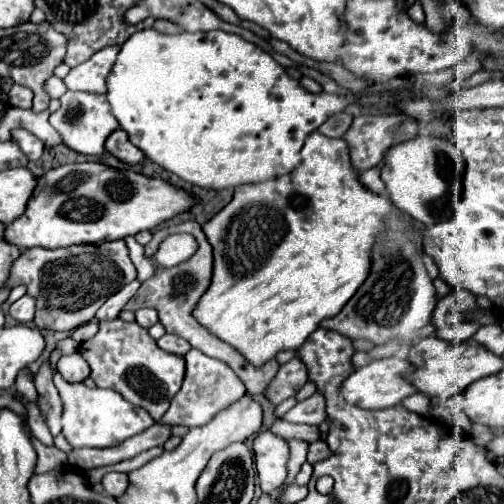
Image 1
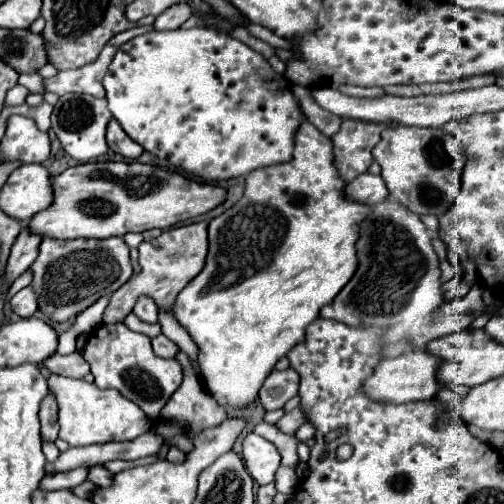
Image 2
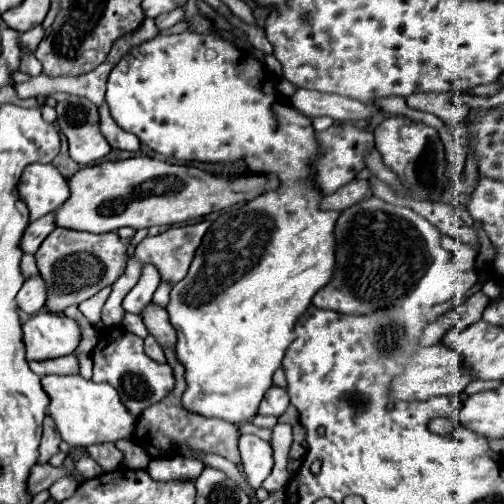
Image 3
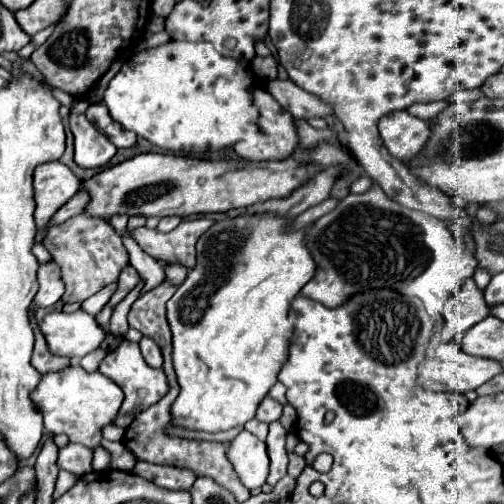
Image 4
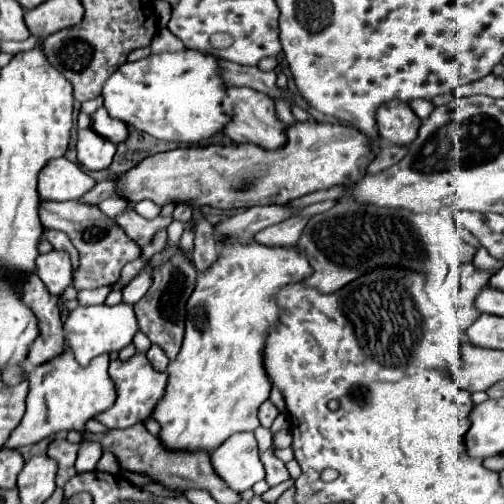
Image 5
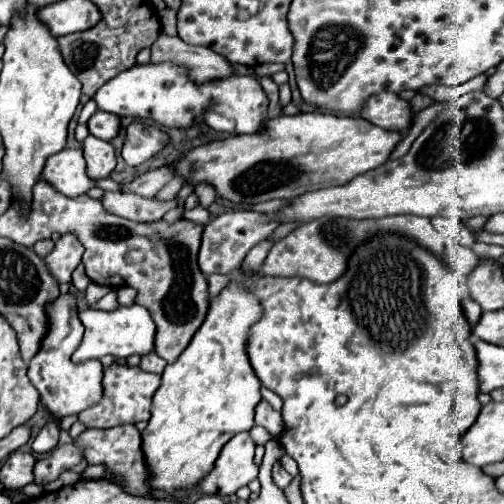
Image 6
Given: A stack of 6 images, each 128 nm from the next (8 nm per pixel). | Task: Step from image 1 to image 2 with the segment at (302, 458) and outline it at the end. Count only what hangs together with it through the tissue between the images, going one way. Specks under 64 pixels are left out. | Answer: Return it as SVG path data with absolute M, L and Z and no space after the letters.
M280 466L276 474L276 490L282 494L294 492L298 478L296 478L296 468L294 466Z

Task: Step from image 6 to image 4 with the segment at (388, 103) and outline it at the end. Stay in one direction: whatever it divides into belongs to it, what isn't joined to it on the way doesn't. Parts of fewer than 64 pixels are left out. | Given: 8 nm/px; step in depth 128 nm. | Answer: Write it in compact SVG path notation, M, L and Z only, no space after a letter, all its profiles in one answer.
M406 110L382 116L378 122L378 132L386 150L408 166L420 156L432 134L430 126L424 120L410 116Z

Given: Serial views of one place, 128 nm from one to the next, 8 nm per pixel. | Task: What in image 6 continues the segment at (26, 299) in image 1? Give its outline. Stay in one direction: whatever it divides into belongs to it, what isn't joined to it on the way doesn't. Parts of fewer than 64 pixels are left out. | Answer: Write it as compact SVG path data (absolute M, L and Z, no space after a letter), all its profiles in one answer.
M62 236L56 242L54 250L44 258L48 272L56 278L58 284L70 282L74 268L80 264L82 252L84 252L84 248L78 244L76 236Z

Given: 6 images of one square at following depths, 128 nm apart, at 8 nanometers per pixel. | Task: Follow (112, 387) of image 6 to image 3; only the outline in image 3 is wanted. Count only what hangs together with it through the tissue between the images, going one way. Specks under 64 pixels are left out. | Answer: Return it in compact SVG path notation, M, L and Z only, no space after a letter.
M112 328L102 332L98 344L94 346L90 354L94 362L94 382L108 382L114 386L122 398L122 402L130 408L132 414L140 416L148 406L160 402L176 384L174 372L168 364L158 364L156 360L150 360L144 356L144 342L140 336L124 330L124 328Z

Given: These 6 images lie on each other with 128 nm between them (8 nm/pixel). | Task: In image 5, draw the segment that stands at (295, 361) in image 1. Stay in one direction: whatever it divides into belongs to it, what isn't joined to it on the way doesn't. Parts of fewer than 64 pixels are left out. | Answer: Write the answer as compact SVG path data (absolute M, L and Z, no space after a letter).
M266 400L266 402L258 408L258 418L260 418L260 424L262 424L264 428L270 428L270 424L274 422L276 416L278 416L278 408L276 408L270 400Z

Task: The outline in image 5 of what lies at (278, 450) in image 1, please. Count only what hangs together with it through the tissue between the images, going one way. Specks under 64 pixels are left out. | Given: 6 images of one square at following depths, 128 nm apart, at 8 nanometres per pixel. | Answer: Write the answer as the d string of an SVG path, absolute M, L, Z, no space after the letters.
M252 432L232 434L212 452L212 464L216 474L222 476L236 492L244 492L266 478L266 470Z

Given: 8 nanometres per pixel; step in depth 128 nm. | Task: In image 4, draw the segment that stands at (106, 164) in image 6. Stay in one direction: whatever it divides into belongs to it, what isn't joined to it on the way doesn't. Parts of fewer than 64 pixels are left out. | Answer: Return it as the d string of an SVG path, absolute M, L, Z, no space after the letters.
M70 112L68 122L74 134L74 162L78 166L98 168L116 154L116 146L94 124L88 122L86 114Z

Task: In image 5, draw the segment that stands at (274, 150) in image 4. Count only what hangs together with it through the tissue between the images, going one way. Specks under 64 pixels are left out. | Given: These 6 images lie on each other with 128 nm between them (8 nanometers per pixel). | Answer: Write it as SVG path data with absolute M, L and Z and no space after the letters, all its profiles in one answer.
M230 88L228 90L236 108L234 120L224 128L224 134L230 136L236 144L256 144L264 150L278 150L286 144L286 126L276 116L276 106L270 96L264 96L252 88Z

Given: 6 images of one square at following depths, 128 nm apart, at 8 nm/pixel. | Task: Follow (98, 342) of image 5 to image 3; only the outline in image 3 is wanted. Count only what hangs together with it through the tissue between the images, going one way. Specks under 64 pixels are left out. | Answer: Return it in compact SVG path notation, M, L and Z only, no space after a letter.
M52 312L34 314L22 324L26 360L50 360L72 354L80 340L78 324L68 316Z

